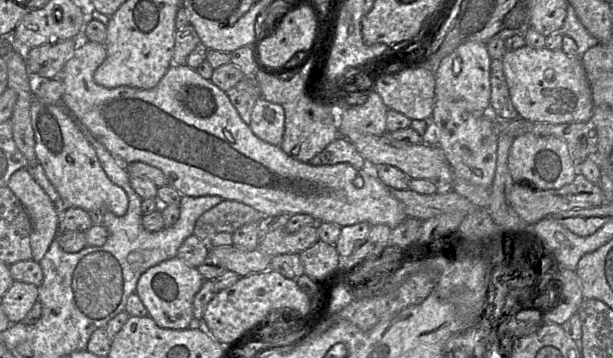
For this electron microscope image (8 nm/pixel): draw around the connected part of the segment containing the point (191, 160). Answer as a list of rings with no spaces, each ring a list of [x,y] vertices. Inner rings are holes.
[[[87,39],[80,41],[61,71],[65,87],[63,107],[67,113],[73,113],[121,163],[143,162],[160,169],[169,186],[182,196],[219,196],[223,200],[246,204],[262,216],[309,214],[317,223],[330,222],[341,227],[367,222],[370,225],[384,224],[392,229],[408,217],[390,188],[378,177],[348,163],[321,166],[304,163],[287,155],[280,146],[258,138],[241,119],[226,92],[186,64],[171,65],[159,83],[149,90],[130,86],[105,88],[93,78],[105,59],[105,46]]]

